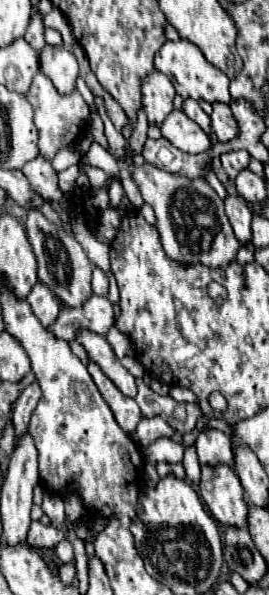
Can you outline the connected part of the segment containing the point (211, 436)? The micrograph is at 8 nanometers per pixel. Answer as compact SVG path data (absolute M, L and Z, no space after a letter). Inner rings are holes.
M217 429L201 431L197 435L195 447L197 447L201 465L229 465L229 467L233 467L233 463L235 463L233 443L223 431L217 431Z

